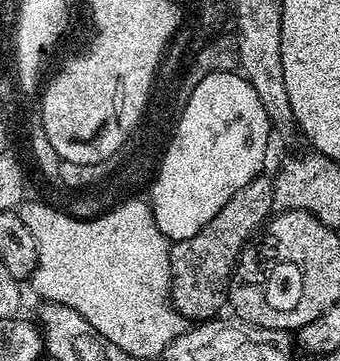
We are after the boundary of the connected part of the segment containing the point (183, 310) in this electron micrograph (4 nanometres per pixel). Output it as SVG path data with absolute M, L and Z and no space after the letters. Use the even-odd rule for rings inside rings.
M259 175L252 179L192 239L173 242L170 246L170 300L175 311L187 322L201 323L217 318L228 301L230 276L238 264L238 254L246 248L255 231L263 228L264 222L274 209L274 183L269 176Z

